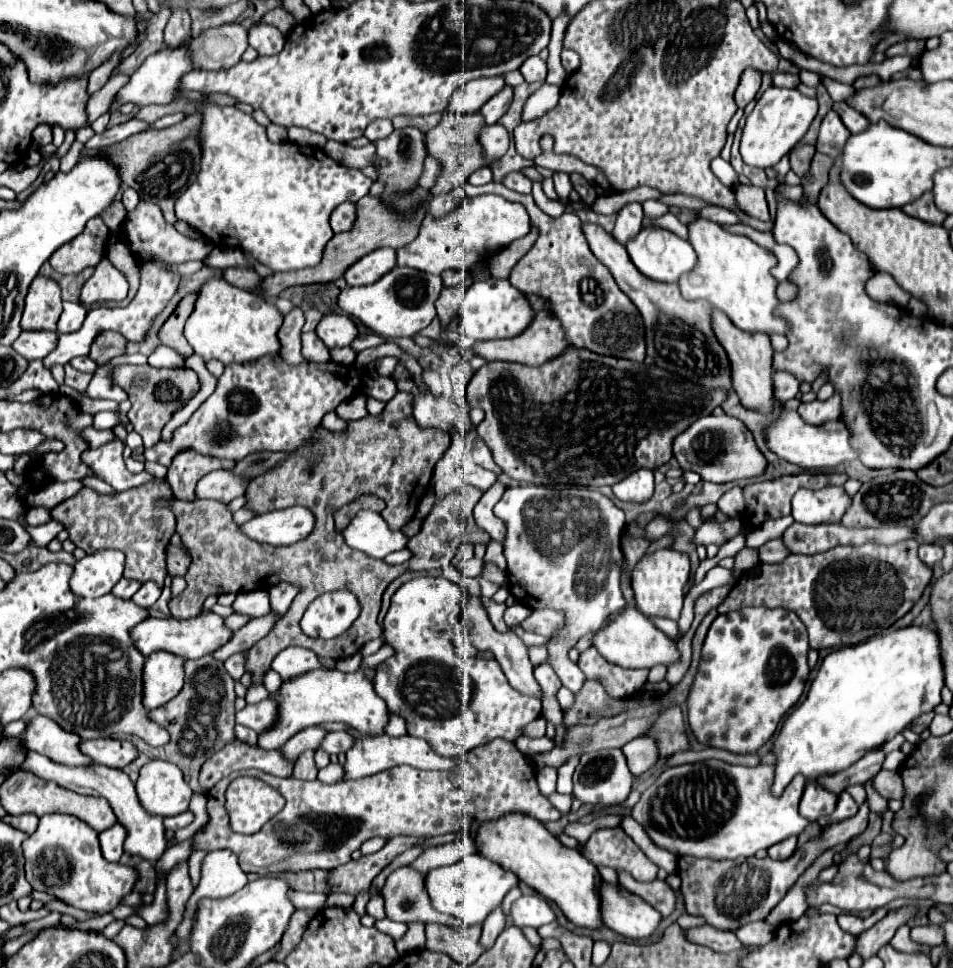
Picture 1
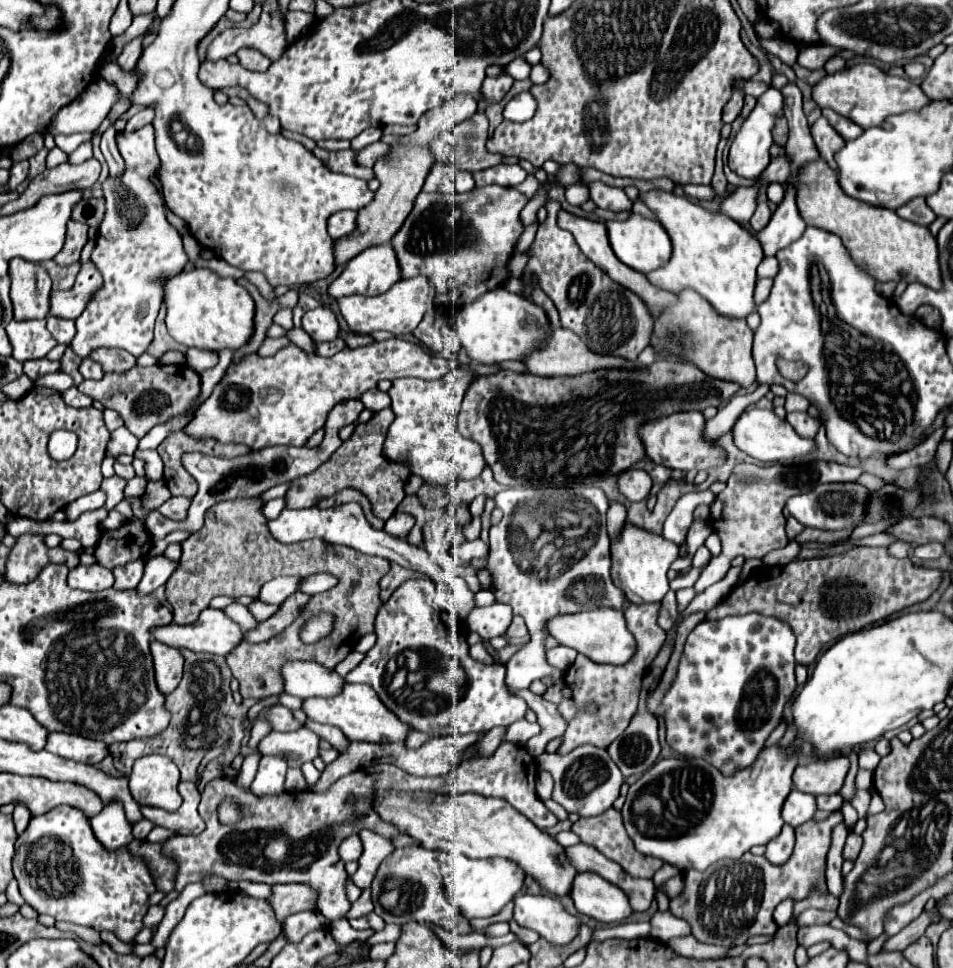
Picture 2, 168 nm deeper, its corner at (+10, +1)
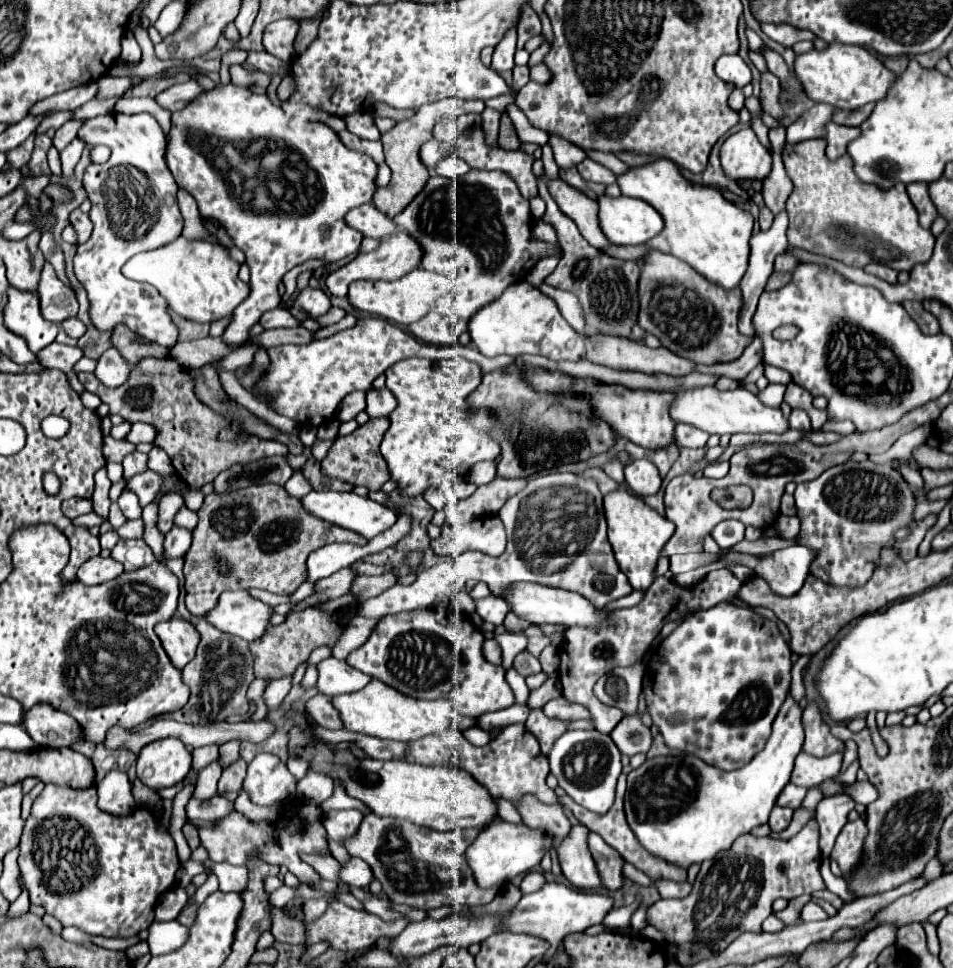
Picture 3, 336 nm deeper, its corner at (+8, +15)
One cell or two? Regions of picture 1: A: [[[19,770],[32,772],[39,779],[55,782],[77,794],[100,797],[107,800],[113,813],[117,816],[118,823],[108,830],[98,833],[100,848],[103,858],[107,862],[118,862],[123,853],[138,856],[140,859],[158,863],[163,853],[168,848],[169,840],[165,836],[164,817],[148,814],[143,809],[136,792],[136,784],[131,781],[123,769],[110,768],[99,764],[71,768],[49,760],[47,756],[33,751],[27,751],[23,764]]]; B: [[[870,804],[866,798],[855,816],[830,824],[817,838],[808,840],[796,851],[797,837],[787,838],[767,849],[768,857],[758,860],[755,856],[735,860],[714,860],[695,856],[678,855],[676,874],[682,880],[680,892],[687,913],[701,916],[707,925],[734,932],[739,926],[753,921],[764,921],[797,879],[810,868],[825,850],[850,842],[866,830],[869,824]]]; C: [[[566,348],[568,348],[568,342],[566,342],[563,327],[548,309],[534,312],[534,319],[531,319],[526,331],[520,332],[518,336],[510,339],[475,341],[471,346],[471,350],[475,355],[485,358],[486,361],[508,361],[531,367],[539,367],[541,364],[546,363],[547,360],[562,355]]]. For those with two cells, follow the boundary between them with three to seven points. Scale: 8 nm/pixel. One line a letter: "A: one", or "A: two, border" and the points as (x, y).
A: two, border (118, 822), (125, 831), (122, 843), (124, 852)
B: two, border (796, 851), (780, 860), (768, 857)
C: one

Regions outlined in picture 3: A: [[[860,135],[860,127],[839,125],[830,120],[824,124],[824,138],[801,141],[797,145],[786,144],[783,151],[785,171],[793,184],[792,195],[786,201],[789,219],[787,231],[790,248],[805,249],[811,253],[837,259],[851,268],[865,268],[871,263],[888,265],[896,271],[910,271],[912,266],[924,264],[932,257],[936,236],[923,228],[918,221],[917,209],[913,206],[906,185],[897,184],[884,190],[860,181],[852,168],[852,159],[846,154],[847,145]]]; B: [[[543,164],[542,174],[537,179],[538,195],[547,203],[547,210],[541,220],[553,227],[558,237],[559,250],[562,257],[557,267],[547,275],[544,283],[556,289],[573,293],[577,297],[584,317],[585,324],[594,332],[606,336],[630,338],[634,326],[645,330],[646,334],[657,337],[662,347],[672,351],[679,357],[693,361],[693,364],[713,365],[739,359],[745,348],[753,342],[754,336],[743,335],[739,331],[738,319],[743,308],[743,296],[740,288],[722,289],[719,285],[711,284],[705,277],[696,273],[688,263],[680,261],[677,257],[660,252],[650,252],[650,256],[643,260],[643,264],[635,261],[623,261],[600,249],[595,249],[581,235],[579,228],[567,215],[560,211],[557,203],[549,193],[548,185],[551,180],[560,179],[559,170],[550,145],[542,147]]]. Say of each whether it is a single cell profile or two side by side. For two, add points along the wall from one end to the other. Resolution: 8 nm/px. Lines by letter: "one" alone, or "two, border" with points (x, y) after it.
A: two, border (824, 138), (826, 143), (825, 155), (827, 157), (833, 159), (841, 154), (845, 154)
B: two, border (641, 265), (638, 278), (638, 324)

